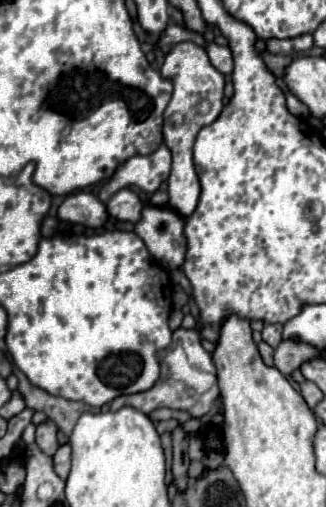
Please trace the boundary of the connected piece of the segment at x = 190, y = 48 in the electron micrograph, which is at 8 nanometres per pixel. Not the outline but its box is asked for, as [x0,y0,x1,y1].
[160,42,224,216]

